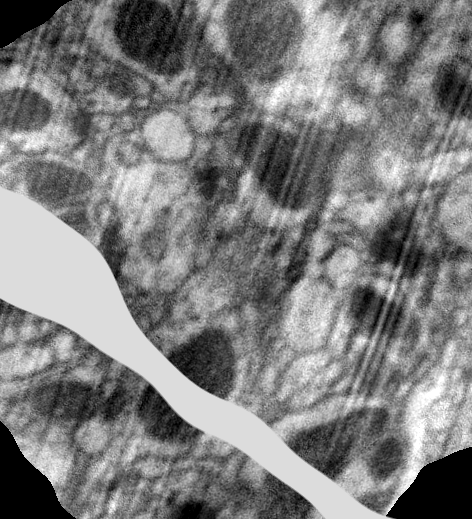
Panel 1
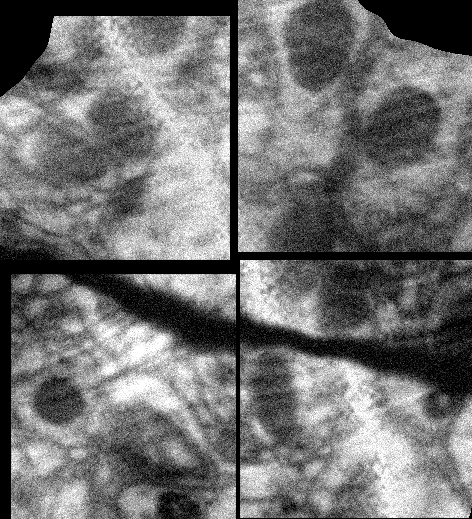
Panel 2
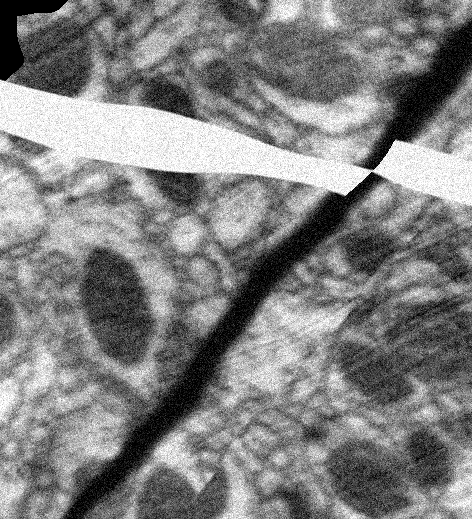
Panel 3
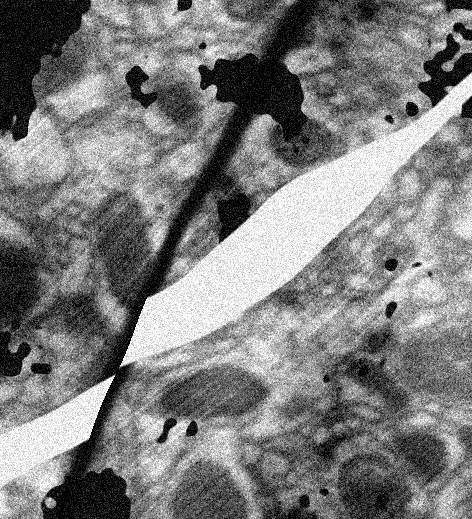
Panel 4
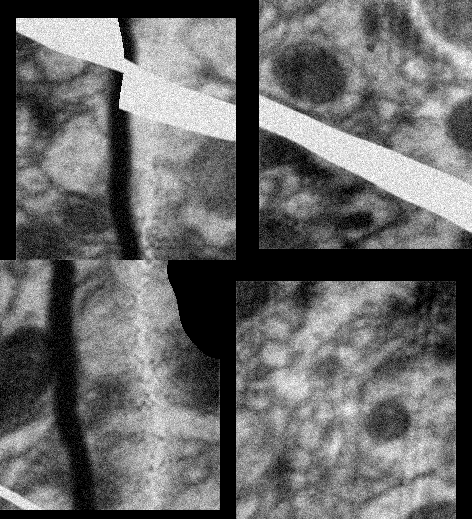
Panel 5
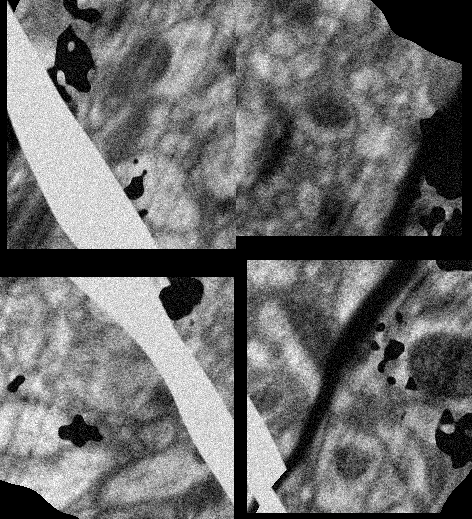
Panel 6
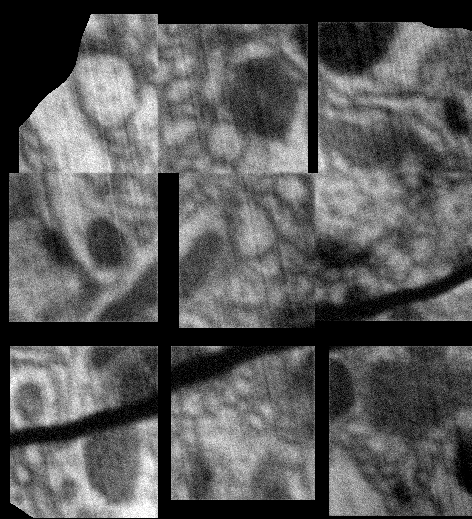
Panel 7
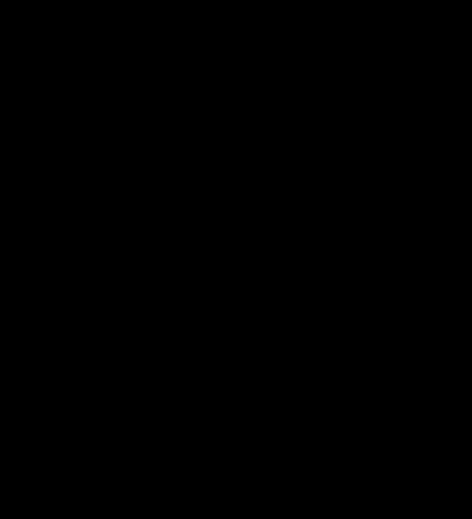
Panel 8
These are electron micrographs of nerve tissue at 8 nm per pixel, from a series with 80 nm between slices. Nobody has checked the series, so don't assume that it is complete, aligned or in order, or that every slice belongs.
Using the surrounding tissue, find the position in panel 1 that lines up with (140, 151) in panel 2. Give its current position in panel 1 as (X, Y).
(92, 195)

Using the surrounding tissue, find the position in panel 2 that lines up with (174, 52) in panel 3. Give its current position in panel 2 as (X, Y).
(256, 463)

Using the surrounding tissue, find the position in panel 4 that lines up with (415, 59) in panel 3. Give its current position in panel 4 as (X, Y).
(348, 7)

